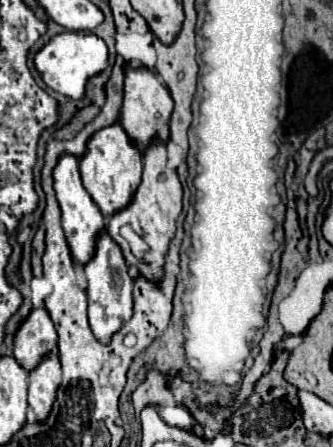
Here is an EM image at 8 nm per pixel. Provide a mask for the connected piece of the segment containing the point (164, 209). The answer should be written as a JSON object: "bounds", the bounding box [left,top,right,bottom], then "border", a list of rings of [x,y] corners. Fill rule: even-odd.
{"bounds":[107,141,183,267],"border":[[[155,141],[143,155],[143,181],[141,181],[137,193],[133,195],[131,203],[123,211],[111,215],[111,219],[107,221],[107,233],[119,245],[119,249],[121,249],[121,253],[125,257],[127,267],[137,267],[139,261],[133,257],[127,241],[119,233],[119,229],[123,225],[129,225],[151,247],[151,251],[147,253],[149,265],[159,265],[159,267],[165,265],[165,255],[167,255],[171,239],[175,237],[177,217],[179,217],[181,207],[183,207],[181,205],[181,195],[183,195],[183,189],[181,189],[181,181],[179,181],[177,173],[173,169],[167,169],[165,143],[163,141]]]}

